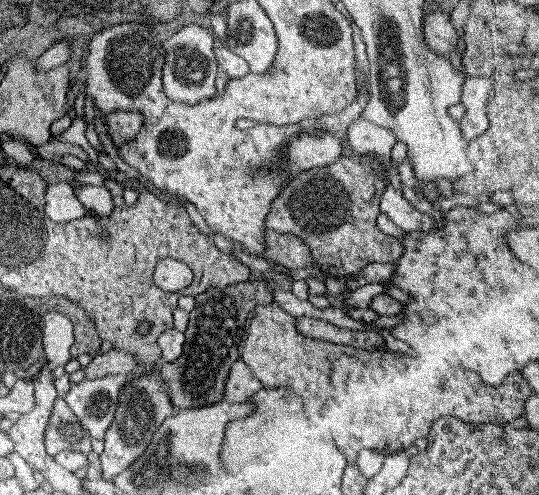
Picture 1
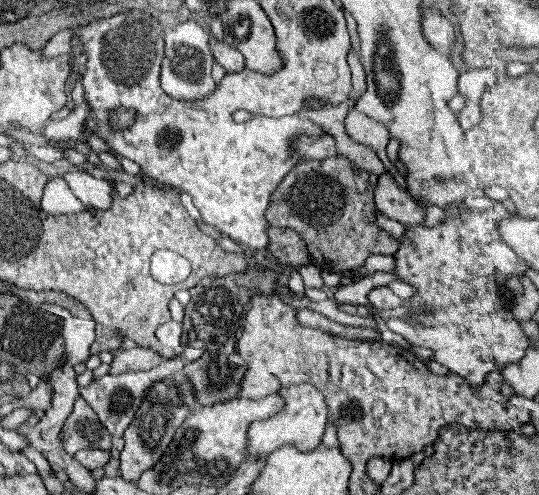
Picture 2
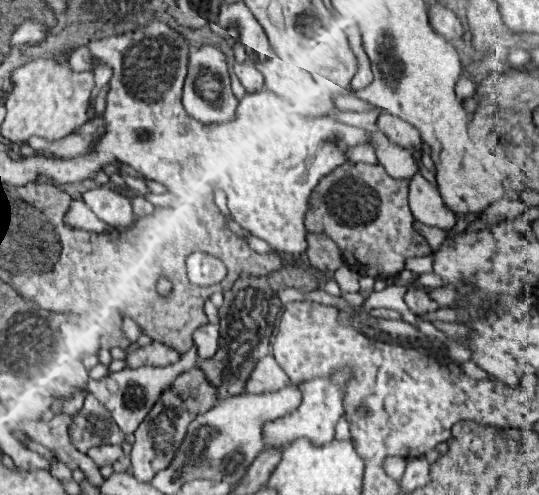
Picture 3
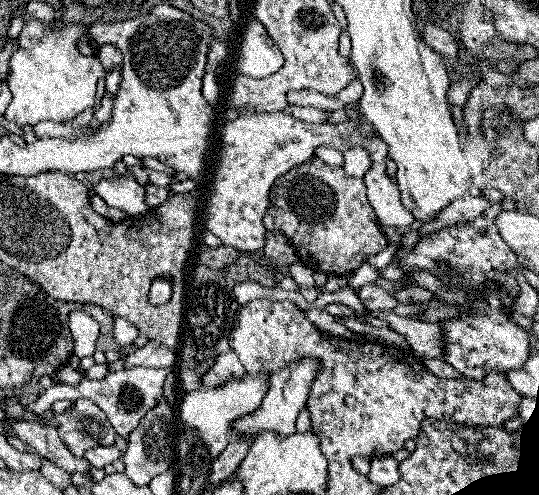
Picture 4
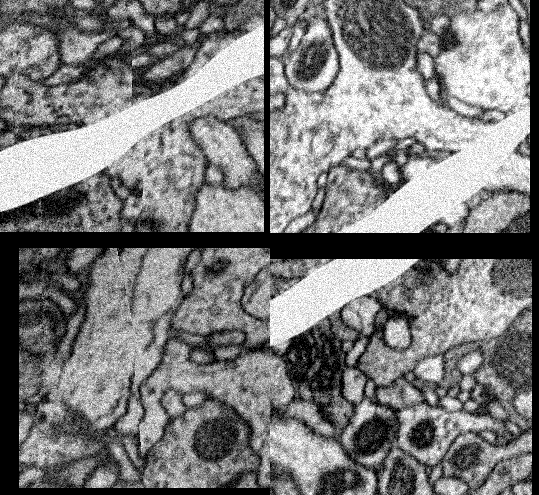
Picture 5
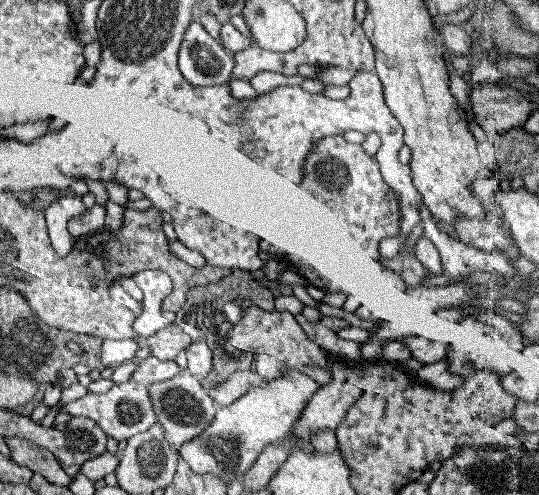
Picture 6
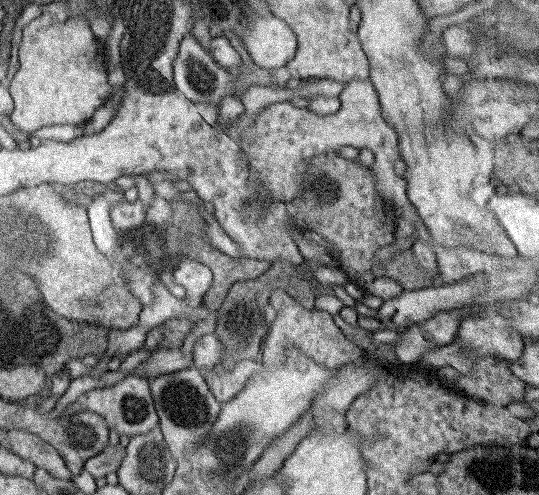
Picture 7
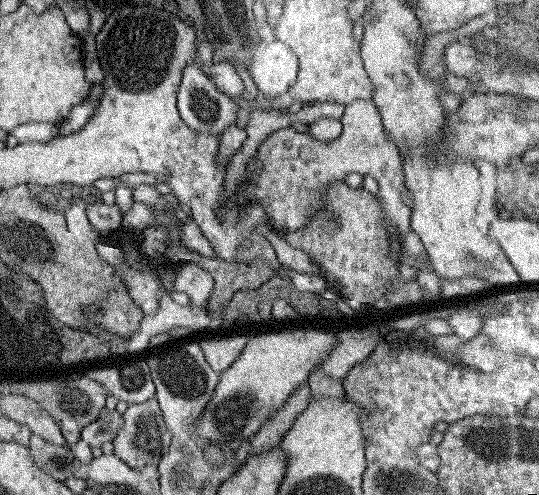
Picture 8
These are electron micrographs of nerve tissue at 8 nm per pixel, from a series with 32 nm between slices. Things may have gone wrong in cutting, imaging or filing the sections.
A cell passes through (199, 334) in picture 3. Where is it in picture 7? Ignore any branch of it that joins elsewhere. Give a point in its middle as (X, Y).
(208, 353)

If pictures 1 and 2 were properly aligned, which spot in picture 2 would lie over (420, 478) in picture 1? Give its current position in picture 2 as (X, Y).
(424, 485)

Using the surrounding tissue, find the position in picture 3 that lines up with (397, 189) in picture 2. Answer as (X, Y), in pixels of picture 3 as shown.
(432, 192)

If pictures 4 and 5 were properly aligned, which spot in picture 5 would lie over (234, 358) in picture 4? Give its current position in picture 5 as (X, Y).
(292, 408)

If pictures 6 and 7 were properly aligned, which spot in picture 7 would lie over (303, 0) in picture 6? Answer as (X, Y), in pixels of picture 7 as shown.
(294, 14)

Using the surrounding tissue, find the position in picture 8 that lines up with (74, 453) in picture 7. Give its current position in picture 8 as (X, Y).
(70, 420)

